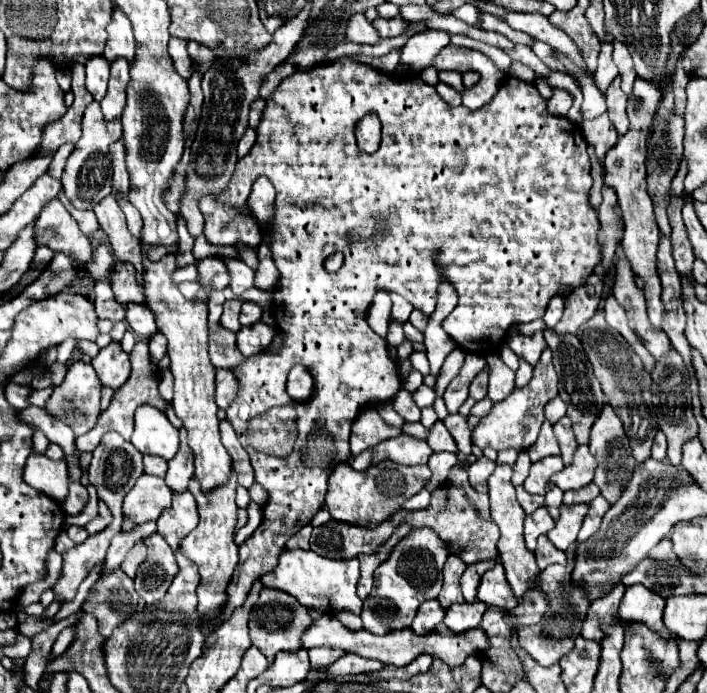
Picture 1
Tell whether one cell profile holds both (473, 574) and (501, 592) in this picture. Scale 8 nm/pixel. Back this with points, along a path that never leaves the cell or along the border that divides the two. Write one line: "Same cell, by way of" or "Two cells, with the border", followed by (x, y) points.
Two cells, with the border (477, 600), (477, 592), (479, 584), (482, 580), (482, 575), (484, 575), (484, 573), (486, 573), (487, 570), (490, 570), (495, 565), (495, 562)

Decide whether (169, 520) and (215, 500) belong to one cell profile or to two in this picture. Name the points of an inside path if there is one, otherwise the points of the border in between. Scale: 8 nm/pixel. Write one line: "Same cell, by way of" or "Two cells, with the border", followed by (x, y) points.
Two cells, with the border (180, 549), (182, 541), (197, 527), (199, 521), (199, 513), (197, 510), (196, 500), (194, 499), (192, 493), (190, 493), (190, 491), (188, 490)

